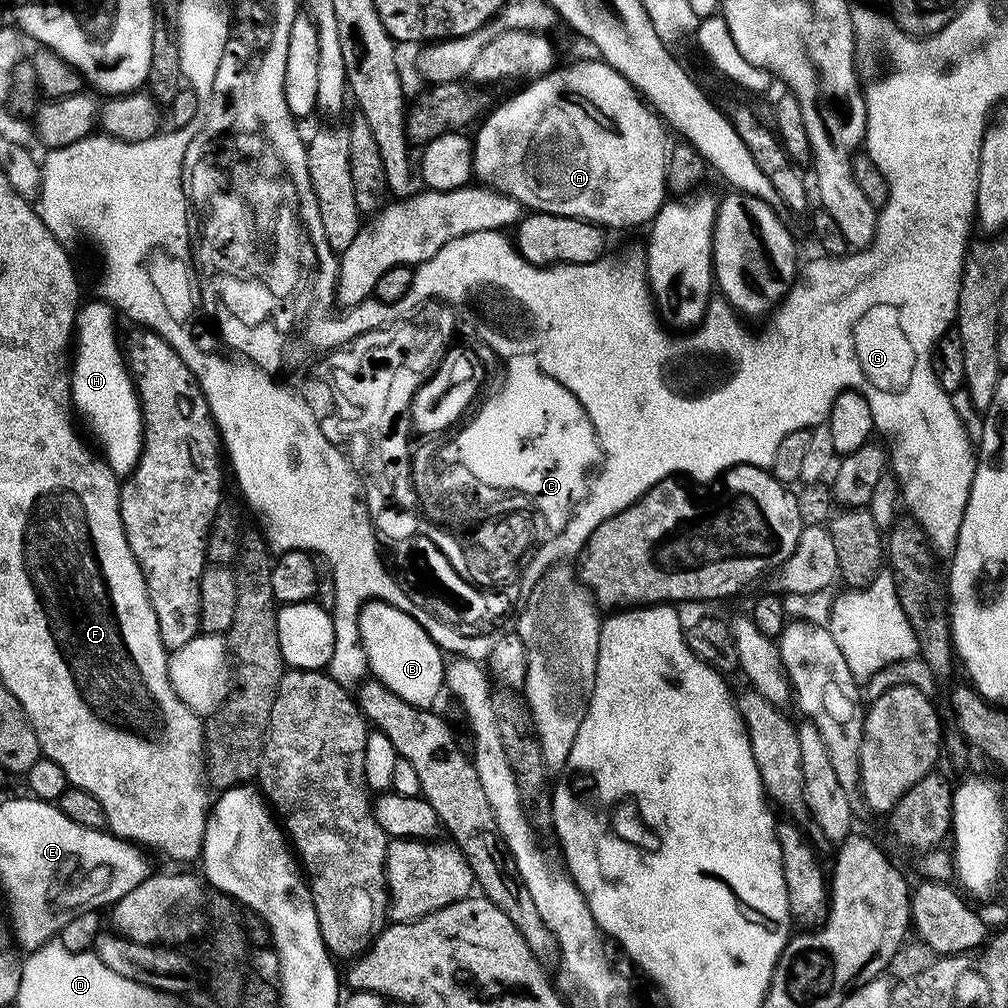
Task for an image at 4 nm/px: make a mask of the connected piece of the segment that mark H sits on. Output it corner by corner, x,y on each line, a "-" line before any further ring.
88,304
77,311
74,325
74,359
70,364
72,402
77,413
88,416
88,424
100,443
103,459
117,477
127,478
136,468
144,451
144,415
140,413
140,397
136,394
134,377
128,370
122,344
116,341
116,316
108,304

